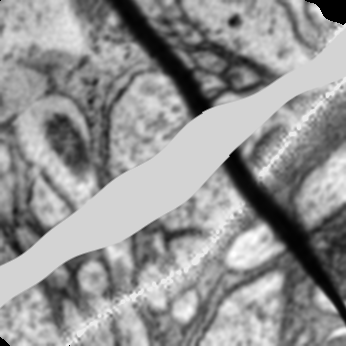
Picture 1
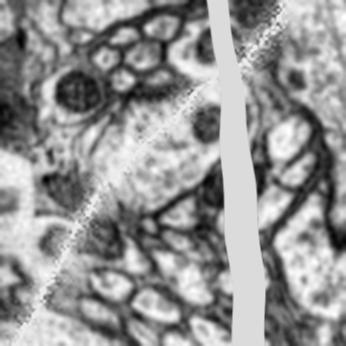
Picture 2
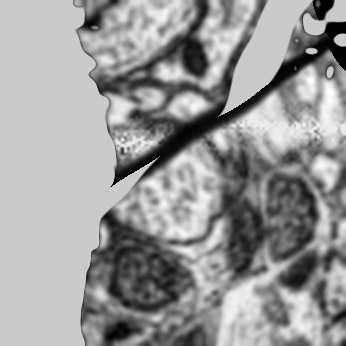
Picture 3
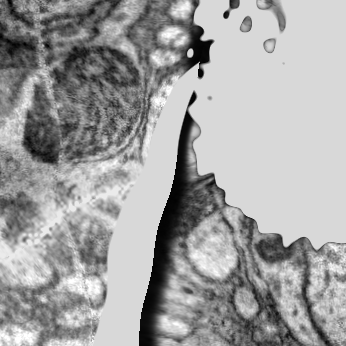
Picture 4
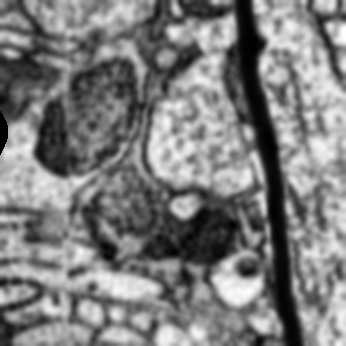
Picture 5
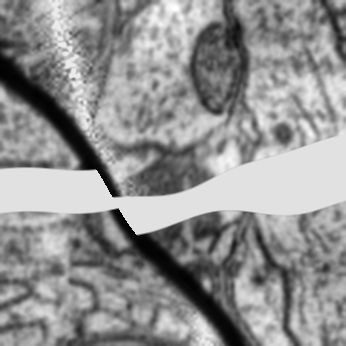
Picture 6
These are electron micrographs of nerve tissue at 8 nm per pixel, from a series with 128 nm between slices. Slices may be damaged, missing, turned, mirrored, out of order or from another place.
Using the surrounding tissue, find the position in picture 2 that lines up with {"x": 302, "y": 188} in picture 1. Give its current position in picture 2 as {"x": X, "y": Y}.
{"x": 301, "y": 70}

